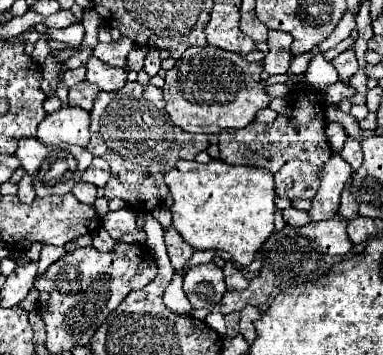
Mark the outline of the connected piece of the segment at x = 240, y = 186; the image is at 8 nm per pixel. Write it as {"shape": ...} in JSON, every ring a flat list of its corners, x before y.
{"shape":[[212,159,202,165,198,161,178,161,166,175,166,185,174,199,174,229,184,241,198,251,226,251,240,265,250,265,256,251,274,231,274,179,266,169,228,165]]}

